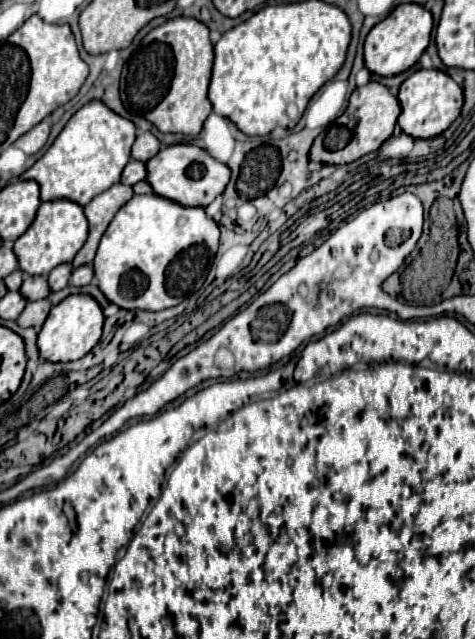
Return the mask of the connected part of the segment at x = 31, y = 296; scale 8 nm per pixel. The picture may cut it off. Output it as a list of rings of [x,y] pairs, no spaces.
[[[25,275],[19,293],[21,293],[27,301],[39,301],[39,299],[45,299],[45,297],[49,297],[47,279],[41,277],[41,275],[35,275],[35,277]]]

